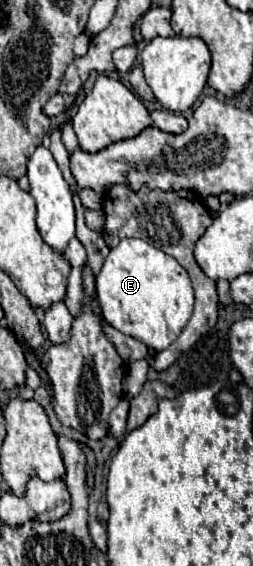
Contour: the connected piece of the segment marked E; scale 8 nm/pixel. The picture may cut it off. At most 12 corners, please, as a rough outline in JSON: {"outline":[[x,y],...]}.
{"outline":[[142,238],[110,250],[104,320],[152,350],[192,316],[178,260]]}

